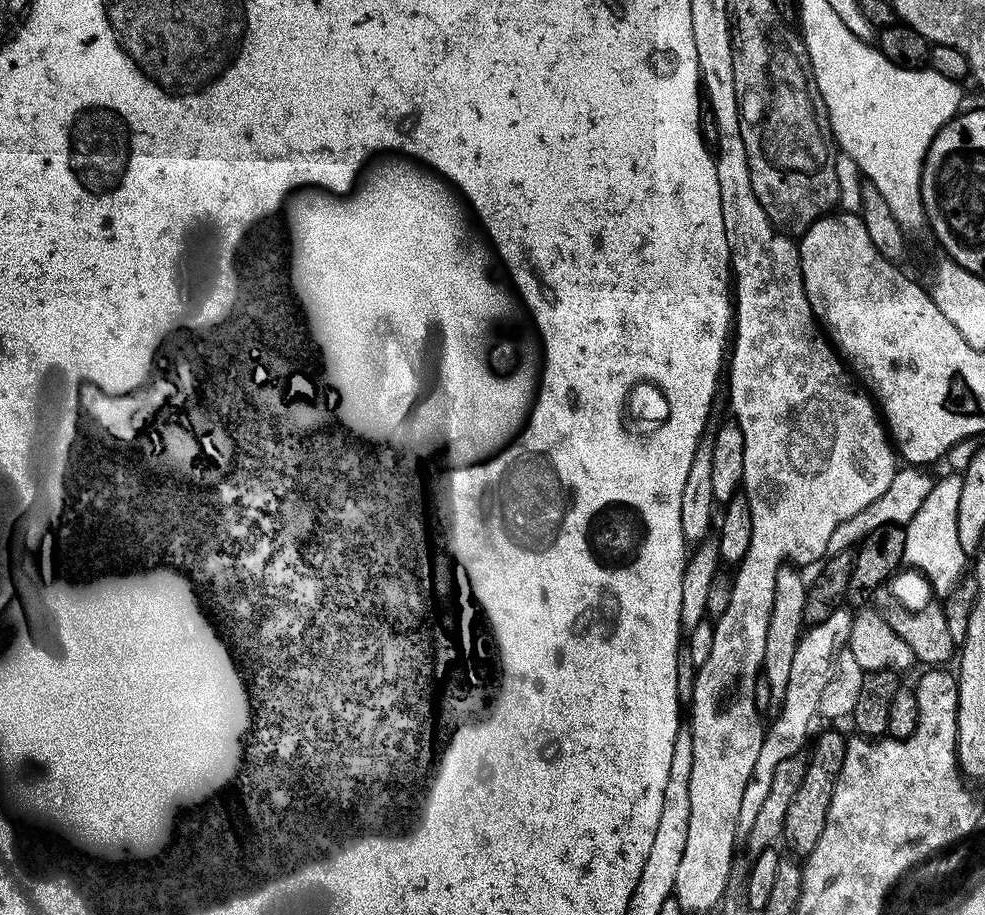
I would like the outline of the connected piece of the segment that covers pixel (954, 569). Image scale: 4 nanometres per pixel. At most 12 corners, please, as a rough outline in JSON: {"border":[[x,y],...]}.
{"border":[[962,475],[935,481],[906,525],[904,564],[937,597],[960,580]]}

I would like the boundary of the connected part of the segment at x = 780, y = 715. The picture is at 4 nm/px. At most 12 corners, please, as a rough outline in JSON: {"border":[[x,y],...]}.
{"border":[[838,606],[801,635],[738,810],[758,818],[774,770],[797,755],[853,613]]}

